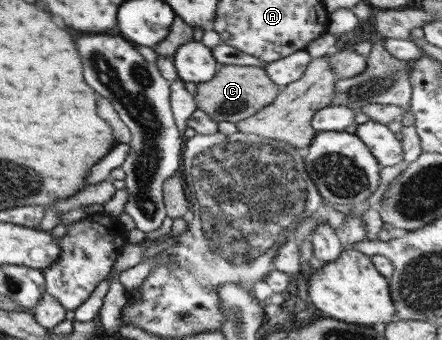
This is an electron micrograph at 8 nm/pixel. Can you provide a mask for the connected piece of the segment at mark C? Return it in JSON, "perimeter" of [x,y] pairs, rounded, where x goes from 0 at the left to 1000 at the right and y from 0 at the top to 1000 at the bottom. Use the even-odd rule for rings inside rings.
{"perimeter":[[[498,191],[473,235],[443,247],[439,294],[443,318],[457,324],[477,353],[491,362],[534,362],[615,303],[631,265],[595,197]]]}

